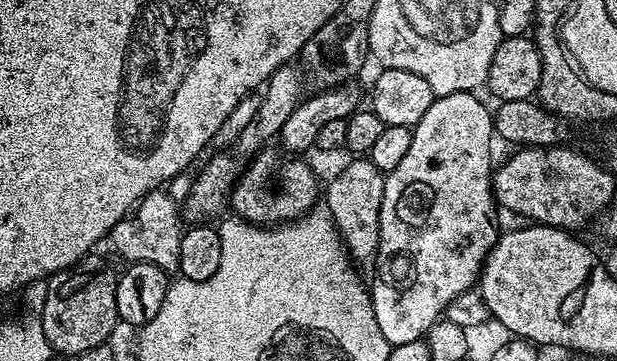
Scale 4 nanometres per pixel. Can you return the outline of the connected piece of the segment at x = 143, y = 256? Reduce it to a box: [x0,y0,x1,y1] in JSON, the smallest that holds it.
[108,190,184,274]

